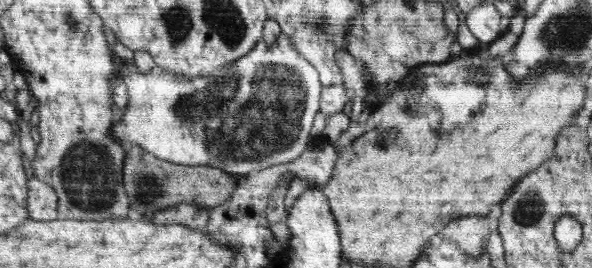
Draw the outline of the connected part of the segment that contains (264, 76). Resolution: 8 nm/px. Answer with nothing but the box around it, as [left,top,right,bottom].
[109,33,323,180]

